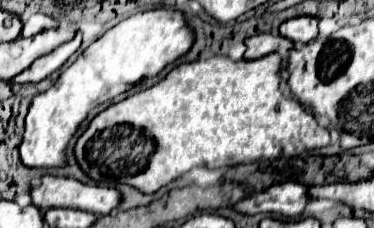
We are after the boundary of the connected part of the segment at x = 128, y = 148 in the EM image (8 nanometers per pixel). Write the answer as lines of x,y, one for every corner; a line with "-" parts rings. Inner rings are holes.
278,52
242,62
234,62
226,56
212,56
206,60
180,64
156,86
102,110
78,138
74,148
76,160
96,184
130,184
144,194
154,194
196,166
230,168
240,162
274,160
284,156
292,158
306,150
328,146
330,132
320,126
298,100
288,100
280,90
280,64
282,56

